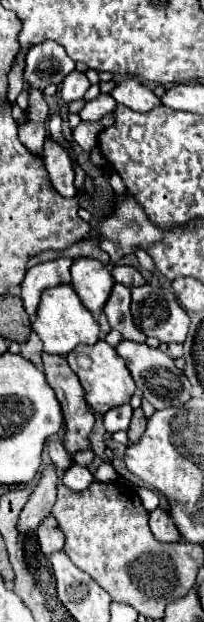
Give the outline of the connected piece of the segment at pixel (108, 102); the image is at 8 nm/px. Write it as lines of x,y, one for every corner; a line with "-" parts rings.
100,93
96,99
86,103
86,107
80,111
80,117
82,117
82,121
100,121
104,115
112,113
116,109
116,105
118,103
114,101
114,97

